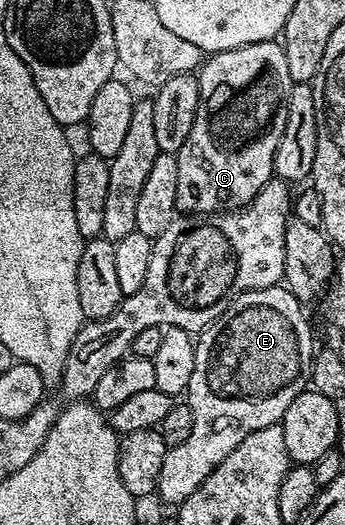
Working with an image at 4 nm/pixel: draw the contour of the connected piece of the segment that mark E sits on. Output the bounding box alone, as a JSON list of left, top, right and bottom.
[156,285,313,505]

